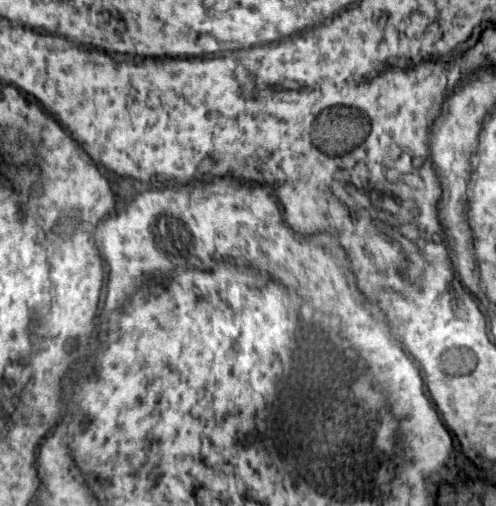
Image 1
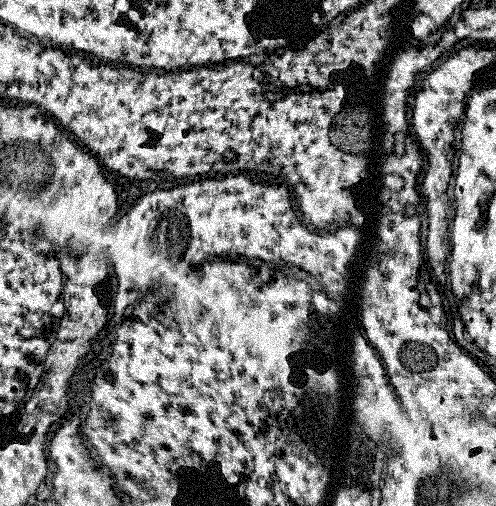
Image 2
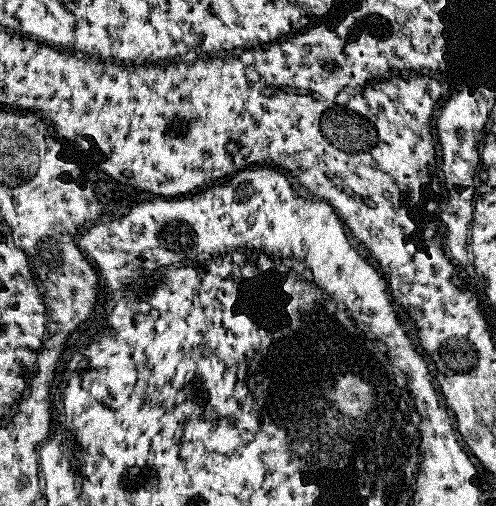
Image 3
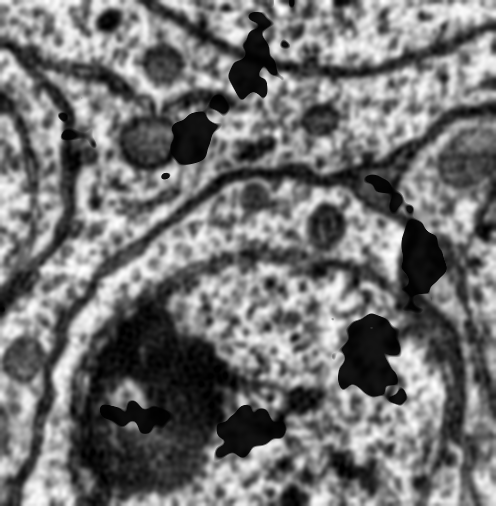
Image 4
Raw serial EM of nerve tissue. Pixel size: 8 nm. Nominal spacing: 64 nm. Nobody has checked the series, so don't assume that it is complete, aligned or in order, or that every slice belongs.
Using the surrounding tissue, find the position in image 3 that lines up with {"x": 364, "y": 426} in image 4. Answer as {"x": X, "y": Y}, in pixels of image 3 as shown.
{"x": 134, "y": 429}

